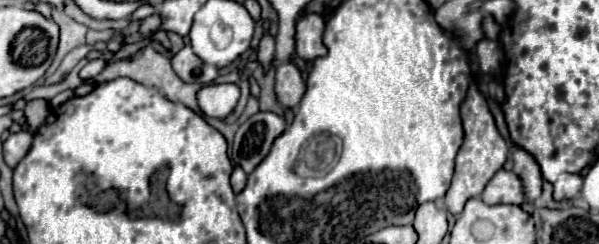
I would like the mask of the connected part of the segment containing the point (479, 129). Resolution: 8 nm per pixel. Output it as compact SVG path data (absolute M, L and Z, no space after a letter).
M472 83L470 89L468 89L468 97L466 101L462 103L460 107L460 113L462 113L462 121L464 121L464 143L458 151L458 157L456 157L456 169L454 169L454 179L452 179L452 185L444 197L444 205L446 209L452 213L452 215L458 215L462 209L464 209L464 203L466 199L470 197L478 197L486 183L494 177L494 173L498 169L502 169L506 157L508 157L508 143L506 139L500 135L500 131L496 129L496 123L494 123L494 117L488 109L488 103L484 99L484 95L478 91L478 85Z

